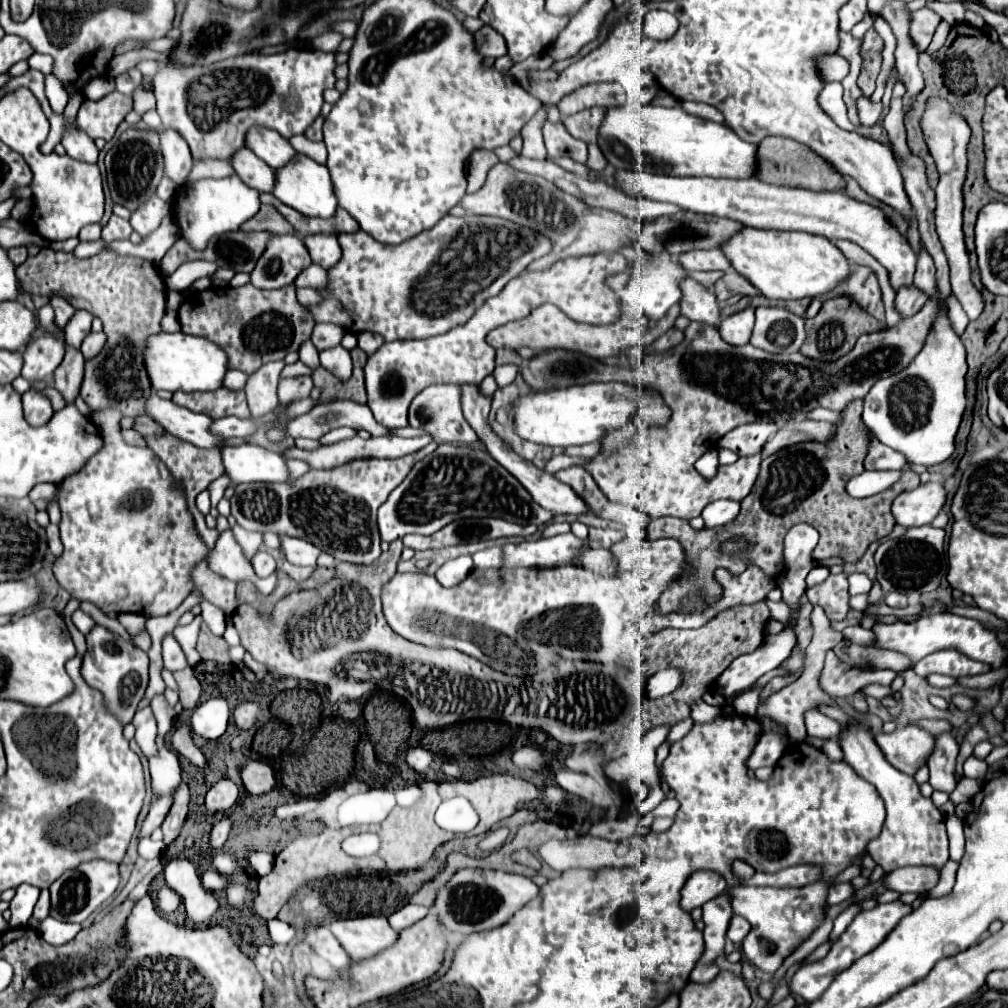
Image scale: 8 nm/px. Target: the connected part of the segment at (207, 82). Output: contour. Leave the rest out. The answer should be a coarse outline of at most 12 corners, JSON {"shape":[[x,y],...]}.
{"shape":[[320,50],[162,66],[166,128],[226,160],[252,126],[284,138],[336,84]]}

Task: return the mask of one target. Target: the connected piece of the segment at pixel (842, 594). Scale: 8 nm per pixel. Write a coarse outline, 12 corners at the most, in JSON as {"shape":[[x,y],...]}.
{"shape":[[830,574],[806,590],[830,622],[844,620],[850,606],[848,576]]}

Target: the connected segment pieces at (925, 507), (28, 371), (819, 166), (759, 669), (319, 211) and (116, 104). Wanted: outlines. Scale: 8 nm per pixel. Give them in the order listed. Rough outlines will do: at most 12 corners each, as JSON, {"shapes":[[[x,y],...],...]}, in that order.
{"shapes":[[[942,480],[894,500],[896,524],[930,524],[944,504]],[[40,336],[24,350],[22,378],[42,382],[64,358],[64,342]],[[770,136],[758,146],[758,178],[810,190],[846,180],[808,146]],[[792,628],[766,636],[758,650],[720,674],[718,692],[732,696],[778,668],[796,644]],[[304,154],[276,170],[274,196],[308,218],[338,210],[328,168]],[[132,96],[84,100],[74,128],[110,140],[132,110]]]}

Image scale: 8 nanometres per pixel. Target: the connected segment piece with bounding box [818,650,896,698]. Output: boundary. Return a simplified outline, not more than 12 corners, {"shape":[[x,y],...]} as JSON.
{"shape":[[830,650],[820,688],[836,698],[854,696],[862,686],[888,686],[892,670],[858,672]]}

